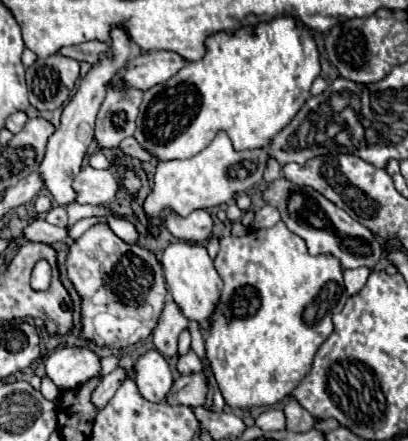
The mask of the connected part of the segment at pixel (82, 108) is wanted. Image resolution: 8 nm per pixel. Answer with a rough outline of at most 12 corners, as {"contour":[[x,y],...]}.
{"contour":[[111,32],[111,54],[63,108],[39,166],[59,206],[75,202],[73,176],[93,140],[113,72],[129,60],[129,36]]}

